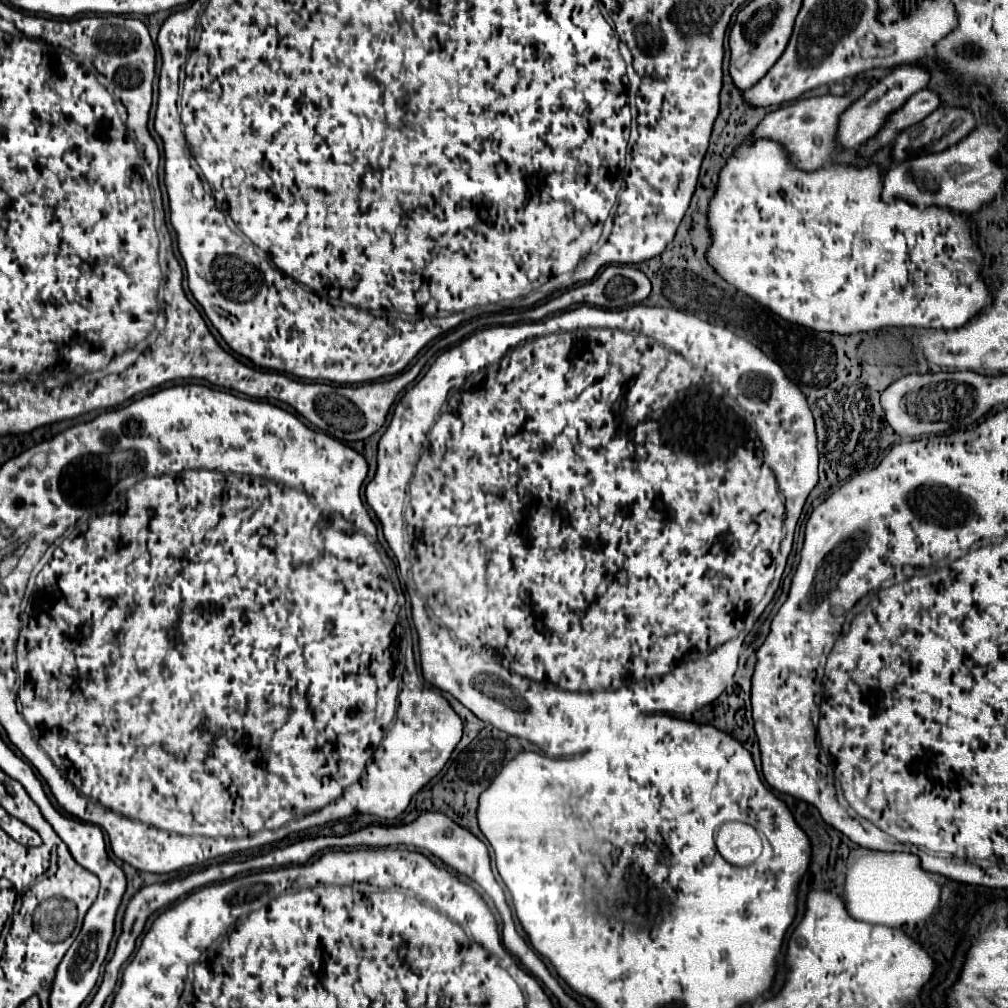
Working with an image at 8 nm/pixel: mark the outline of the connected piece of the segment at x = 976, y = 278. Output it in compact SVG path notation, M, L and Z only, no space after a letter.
M759 139L757 143L747 145L743 143L729 159L729 163L723 167L719 175L717 191L709 203L709 229L713 243L709 247L709 263L717 269L717 273L755 299L757 303L769 307L783 319L791 323L799 323L803 327L815 329L815 331L831 331L841 335L851 335L859 331L877 331L883 327L925 327L925 329L957 329L963 327L977 311L987 307L991 303L987 285L981 279L981 271L985 267L985 257L975 245L975 239L971 235L971 227L965 221L963 215L955 211L947 211L941 207L929 207L929 209L917 209L905 201L895 201L893 205L887 205L881 201L881 175L875 165L867 167L845 167L845 165L825 165L819 171L805 173L795 167L791 167L791 161L785 155L785 149L779 143L773 143L769 139Z

